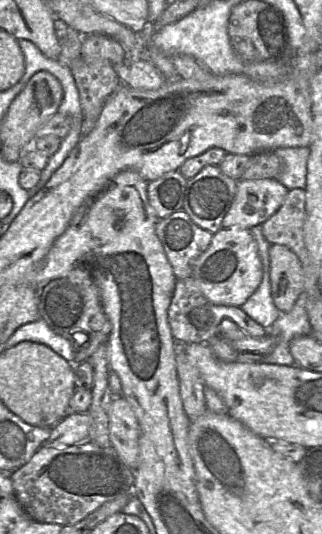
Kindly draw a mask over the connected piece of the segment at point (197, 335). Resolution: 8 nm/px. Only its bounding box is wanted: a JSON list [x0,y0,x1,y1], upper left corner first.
[168,276,267,344]

